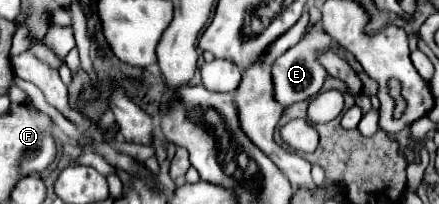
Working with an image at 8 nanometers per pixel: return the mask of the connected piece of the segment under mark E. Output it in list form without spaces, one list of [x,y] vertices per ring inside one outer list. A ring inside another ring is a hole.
[[[319,24],[307,26],[301,40],[297,44],[293,44],[283,56],[279,56],[279,60],[275,60],[275,68],[273,68],[275,100],[279,100],[287,108],[287,106],[291,106],[295,102],[303,102],[303,100],[313,98],[313,96],[319,94],[325,78],[329,76],[327,70],[321,66],[319,56],[323,52],[331,50],[331,42],[333,42],[333,38]]]

